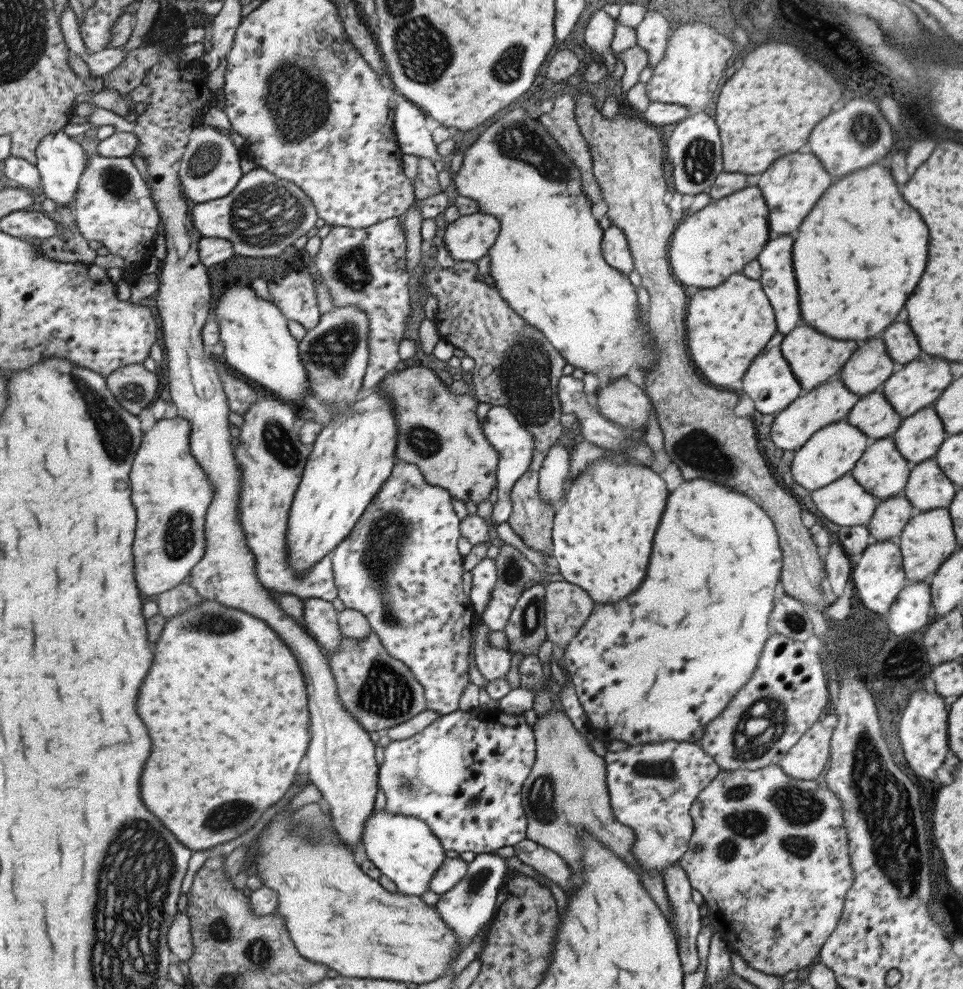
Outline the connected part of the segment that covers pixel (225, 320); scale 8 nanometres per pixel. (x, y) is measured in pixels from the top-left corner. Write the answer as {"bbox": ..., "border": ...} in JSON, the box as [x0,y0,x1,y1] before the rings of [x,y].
{"bbox":[211,285,308,405],"border":[[[233,285],[217,297],[211,315],[215,316],[215,323],[219,327],[218,339],[223,345],[221,358],[228,366],[233,366],[243,376],[249,376],[249,380],[259,384],[259,388],[278,399],[290,405],[302,404],[308,388],[307,373],[297,354],[298,340],[289,335],[287,320],[272,302],[255,296],[251,286]]]}

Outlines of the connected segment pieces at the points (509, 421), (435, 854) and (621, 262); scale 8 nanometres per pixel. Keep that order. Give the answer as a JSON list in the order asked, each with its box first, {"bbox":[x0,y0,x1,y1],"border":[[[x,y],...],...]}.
[{"bbox":[482,405,533,523],"border":[[[497,405],[489,407],[482,427],[483,437],[487,439],[487,443],[494,448],[498,456],[495,471],[497,500],[492,505],[490,519],[497,523],[506,523],[512,511],[512,502],[509,496],[510,488],[529,466],[531,453],[533,452],[533,437],[523,429],[508,408]]]},{"bbox":[362,810,445,896],"border":[[[385,810],[371,812],[362,828],[364,857],[386,876],[401,895],[419,896],[427,890],[428,882],[445,858],[444,849],[422,820],[387,814]]]},{"bbox":[600,225,634,277],"border":[[[610,225],[602,230],[600,247],[603,260],[617,272],[627,277],[634,269],[626,238],[617,227]]]}]

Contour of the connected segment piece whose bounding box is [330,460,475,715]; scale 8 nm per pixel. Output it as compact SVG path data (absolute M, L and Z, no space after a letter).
M396 460L389 476L385 479L385 482L381 484L377 494L371 499L368 506L364 508L355 526L353 526L349 534L330 552L336 596L341 600L344 608L356 610L363 614L369 623L370 630L378 636L378 639L381 641L383 648L389 653L389 656L405 664L415 677L415 680L422 686L426 708L434 710L441 715L449 714L458 708L459 696L461 696L463 692L463 687L469 683L467 676L469 662L467 661L467 656L469 656L469 642L471 640L475 613L471 601L465 596L463 589L461 589L461 576L464 573L462 567L463 556L456 547L456 540L460 535L458 529L460 521L457 520L457 514L453 511L451 503L452 498L444 488L427 484L424 481L424 476L419 472L416 464Z

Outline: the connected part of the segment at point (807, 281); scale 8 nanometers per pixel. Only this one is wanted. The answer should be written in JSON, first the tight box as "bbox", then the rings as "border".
{"bbox":[791,162,927,340],"border":[[[875,162],[851,172],[849,176],[843,176],[837,182],[833,180],[825,189],[821,200],[817,200],[817,204],[811,208],[809,216],[805,216],[805,220],[799,224],[799,234],[797,234],[793,248],[791,248],[791,260],[793,260],[793,274],[795,274],[795,282],[797,282],[797,292],[799,292],[801,323],[809,324],[809,327],[815,328],[817,332],[821,332],[829,338],[835,338],[835,340],[867,340],[867,338],[873,338],[875,334],[883,332],[895,320],[895,316],[903,308],[907,296],[913,292],[913,288],[925,268],[925,262],[927,262],[927,228],[921,222],[919,214],[901,200],[889,170]]]}

